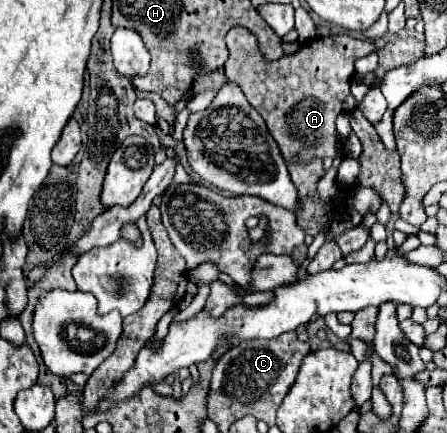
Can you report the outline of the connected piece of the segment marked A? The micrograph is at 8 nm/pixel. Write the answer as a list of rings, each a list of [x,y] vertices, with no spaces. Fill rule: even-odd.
[[[231,28],[227,32],[227,48],[229,60],[225,74],[245,92],[249,104],[263,116],[283,160],[305,166],[315,158],[341,158],[343,152],[335,122],[339,114],[351,114],[357,108],[349,92],[353,64],[357,58],[375,52],[371,40],[337,34],[303,44],[295,54],[283,56],[281,60],[267,60],[259,50],[255,34],[247,28]]]

